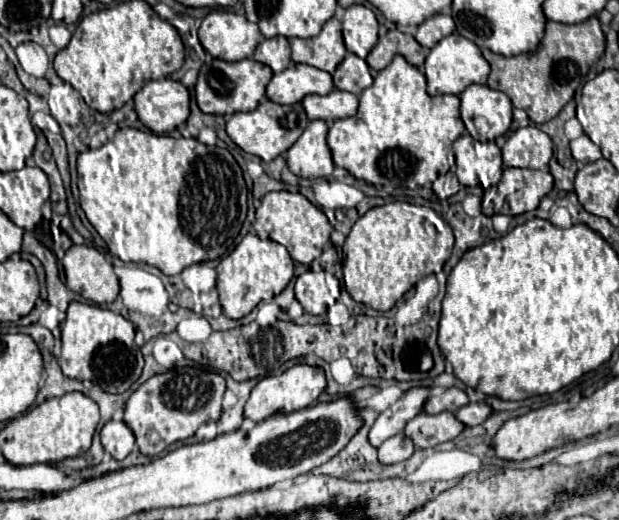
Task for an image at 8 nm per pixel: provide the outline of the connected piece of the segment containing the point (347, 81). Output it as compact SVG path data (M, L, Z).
M346 54L334 72L334 86L352 94L362 94L364 88L372 86L372 74L366 60L356 54Z

